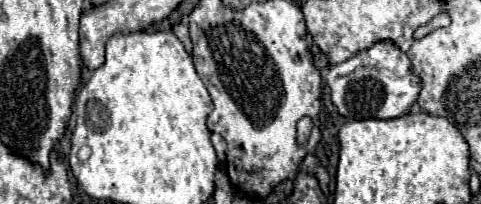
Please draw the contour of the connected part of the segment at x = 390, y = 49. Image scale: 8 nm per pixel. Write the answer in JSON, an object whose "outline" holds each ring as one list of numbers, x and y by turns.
{"outline":[[380,41,370,49,332,65,326,83,338,113,346,119,396,119,410,113,422,89,420,77,412,71,412,63,404,51,392,41]]}

